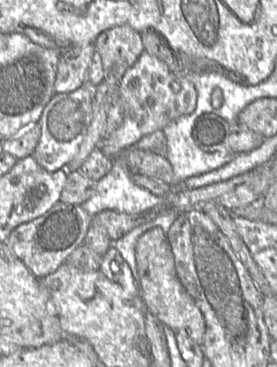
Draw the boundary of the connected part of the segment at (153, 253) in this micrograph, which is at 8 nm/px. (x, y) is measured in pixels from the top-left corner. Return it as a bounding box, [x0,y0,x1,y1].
[135,227,206,345]

